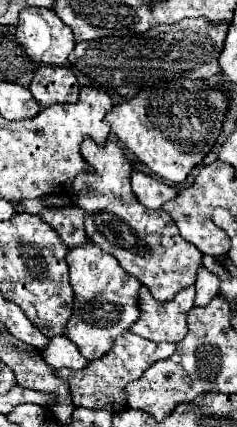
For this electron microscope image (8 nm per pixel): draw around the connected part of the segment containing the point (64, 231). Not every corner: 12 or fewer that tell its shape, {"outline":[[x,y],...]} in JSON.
{"outline":[[45,208],[41,220],[51,224],[69,248],[87,242],[83,210]]}

